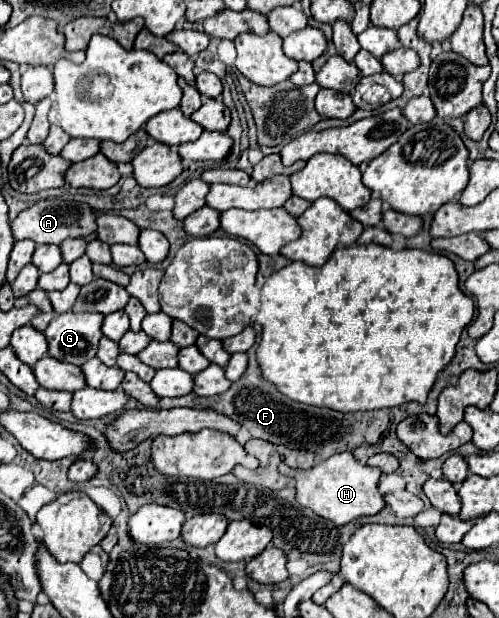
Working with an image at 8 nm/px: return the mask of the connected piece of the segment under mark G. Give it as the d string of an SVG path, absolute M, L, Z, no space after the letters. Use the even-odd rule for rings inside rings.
M64 312L50 320L44 336L48 340L48 356L82 366L96 356L98 340L102 336L102 316L94 312Z

